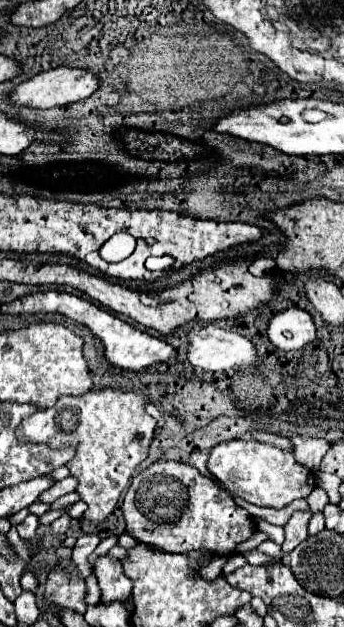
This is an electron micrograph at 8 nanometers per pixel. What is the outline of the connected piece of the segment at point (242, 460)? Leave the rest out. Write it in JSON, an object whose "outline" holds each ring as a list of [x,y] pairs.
{"outline":[[[229,440],[211,448],[207,468],[233,494],[263,508],[281,510],[297,498],[307,498],[317,486],[315,474],[293,458],[293,452],[257,440]]]}

